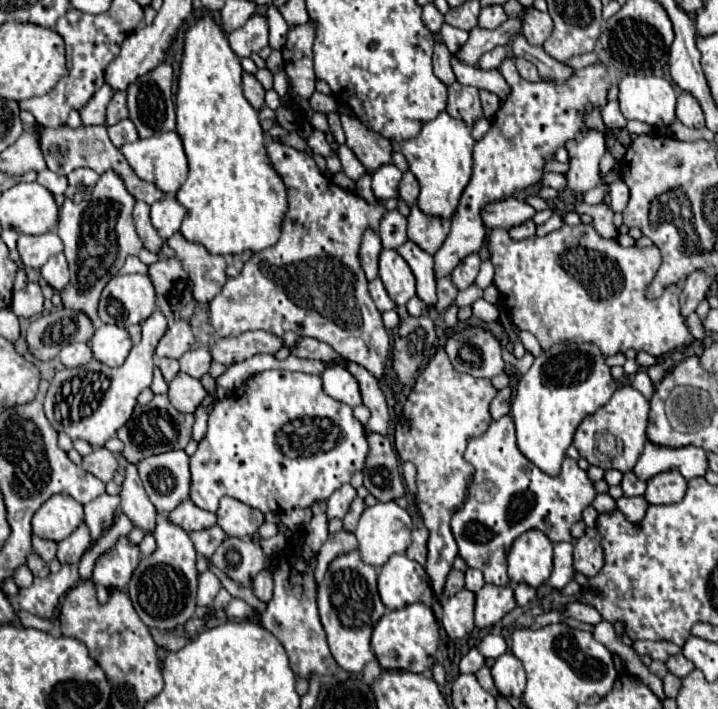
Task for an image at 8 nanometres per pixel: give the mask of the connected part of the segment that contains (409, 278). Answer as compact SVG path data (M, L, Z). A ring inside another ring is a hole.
M382 249L380 253L380 279L398 307L406 305L406 301L416 293L414 273L394 249Z

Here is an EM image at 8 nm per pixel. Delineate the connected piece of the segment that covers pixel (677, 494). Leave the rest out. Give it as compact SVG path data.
M664 471L648 481L646 501L650 505L678 503L684 495L686 495L686 479L678 475L678 471Z

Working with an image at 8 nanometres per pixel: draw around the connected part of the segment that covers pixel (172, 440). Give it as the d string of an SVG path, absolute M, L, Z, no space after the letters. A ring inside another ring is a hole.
M154 395L150 403L136 405L130 423L126 423L126 427L118 431L118 437L126 445L126 451L122 455L130 463L138 463L138 459L144 459L146 455L156 455L170 449L184 449L192 439L192 423L194 423L192 413L180 413L170 405L166 395Z

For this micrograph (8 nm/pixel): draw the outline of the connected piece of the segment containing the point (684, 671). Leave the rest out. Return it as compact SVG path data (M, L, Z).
M672 655L668 661L666 661L666 667L670 673L674 673L676 677L686 677L692 669L694 669L694 663L690 663L684 655Z

